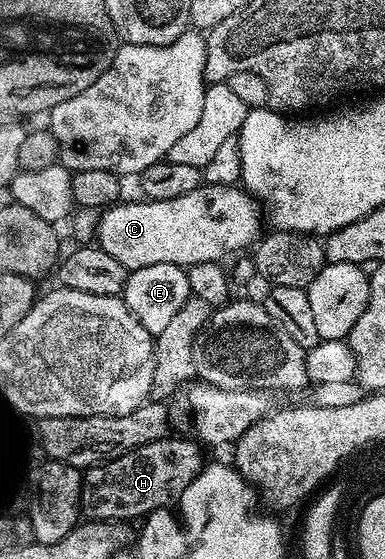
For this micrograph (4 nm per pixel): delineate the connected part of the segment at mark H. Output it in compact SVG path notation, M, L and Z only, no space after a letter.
M168 436L110 461L102 469L103 478L97 486L96 517L103 522L133 522L135 518L139 520L161 508L172 507L205 464L202 447L191 440Z

